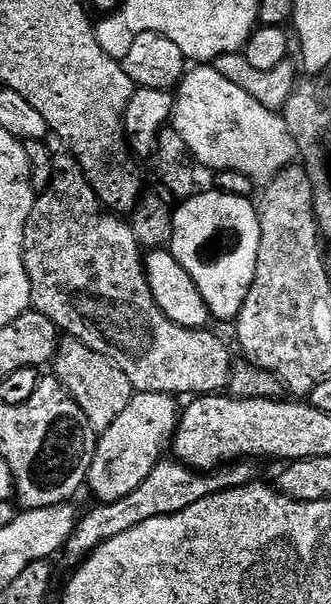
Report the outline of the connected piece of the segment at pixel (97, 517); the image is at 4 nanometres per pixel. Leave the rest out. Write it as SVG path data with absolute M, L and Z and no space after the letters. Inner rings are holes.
M162 460L151 468L151 476L131 492L131 496L123 496L118 502L102 502L93 504L87 514L82 513L77 519L77 526L65 541L63 559L69 568L76 568L93 554L107 540L115 540L115 536L123 536L123 532L131 532L139 524L147 524L147 520L155 520L163 516L175 516L175 512L183 512L183 508L191 508L191 504L199 504L199 500L207 500L207 496L218 494L224 490L234 490L240 486L250 485L257 474L252 461L242 460L220 466L212 472L193 470L176 460Z

